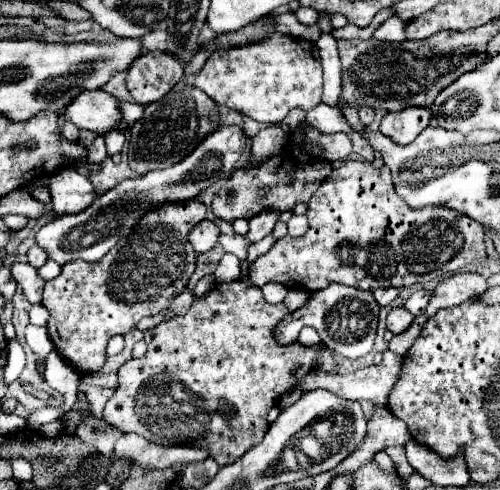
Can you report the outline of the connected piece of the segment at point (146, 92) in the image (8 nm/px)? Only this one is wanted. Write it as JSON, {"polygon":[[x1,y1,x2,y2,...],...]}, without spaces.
{"polygon":[[153,50,135,58,127,74,127,88,137,104,161,100,183,76,183,64,167,52]]}

